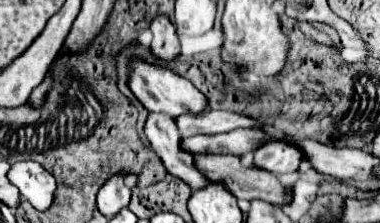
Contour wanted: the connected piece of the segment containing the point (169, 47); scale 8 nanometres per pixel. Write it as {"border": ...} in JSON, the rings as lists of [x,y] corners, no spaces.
{"border":[[[157,16],[151,22],[151,32],[153,32],[153,40],[151,40],[151,52],[159,58],[173,58],[179,54],[179,36],[175,32],[173,22],[167,16]]]}

